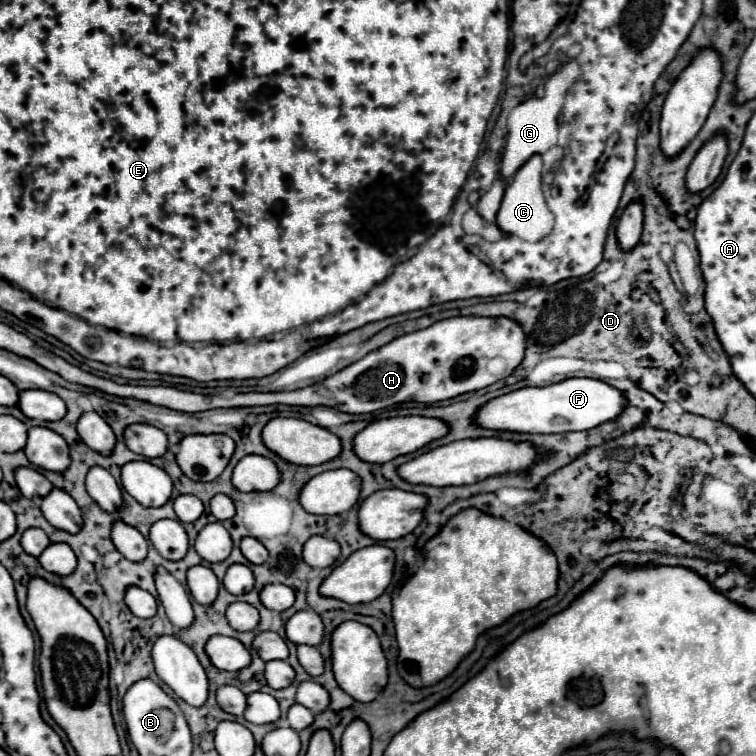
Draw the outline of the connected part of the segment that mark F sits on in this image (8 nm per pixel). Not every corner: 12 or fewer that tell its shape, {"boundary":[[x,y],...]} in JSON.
{"boundary":[[591,378],[519,388],[473,424],[519,434],[589,430],[625,398]]}

